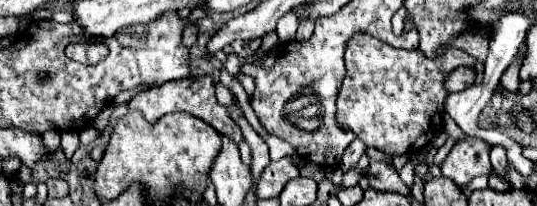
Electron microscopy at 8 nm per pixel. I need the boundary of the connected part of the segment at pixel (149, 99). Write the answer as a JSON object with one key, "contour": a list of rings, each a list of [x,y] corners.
{"contour":[[[212,77],[178,79],[178,81],[166,81],[166,83],[162,83],[162,85],[148,87],[148,89],[144,89],[144,91],[136,93],[126,107],[128,107],[128,111],[140,111],[148,123],[156,123],[156,121],[158,121],[162,115],[166,115],[166,113],[184,111],[184,113],[190,113],[190,115],[194,115],[194,117],[206,121],[206,123],[212,125],[218,133],[228,133],[232,139],[236,139],[236,143],[243,140],[240,127],[238,127],[236,123],[232,123],[232,119],[228,117],[226,109],[218,103],[218,99],[216,99],[216,95],[214,95]]]}

